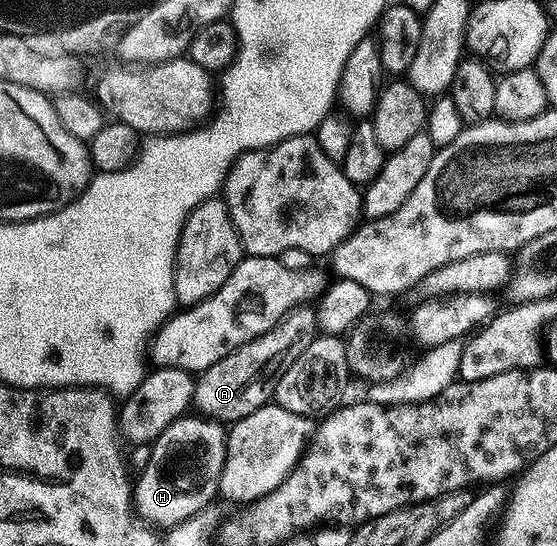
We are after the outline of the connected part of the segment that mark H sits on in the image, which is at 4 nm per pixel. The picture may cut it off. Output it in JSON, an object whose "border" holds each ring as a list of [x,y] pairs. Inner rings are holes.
{"border":[[[203,417],[174,420],[157,439],[151,442],[152,460],[139,472],[134,483],[134,511],[145,524],[153,528],[171,529],[205,510],[204,507],[220,490],[220,474],[224,464],[226,431],[221,424]],[[168,451],[204,451],[204,471],[200,467],[188,467],[184,472],[176,468],[172,459],[164,459]]]}

